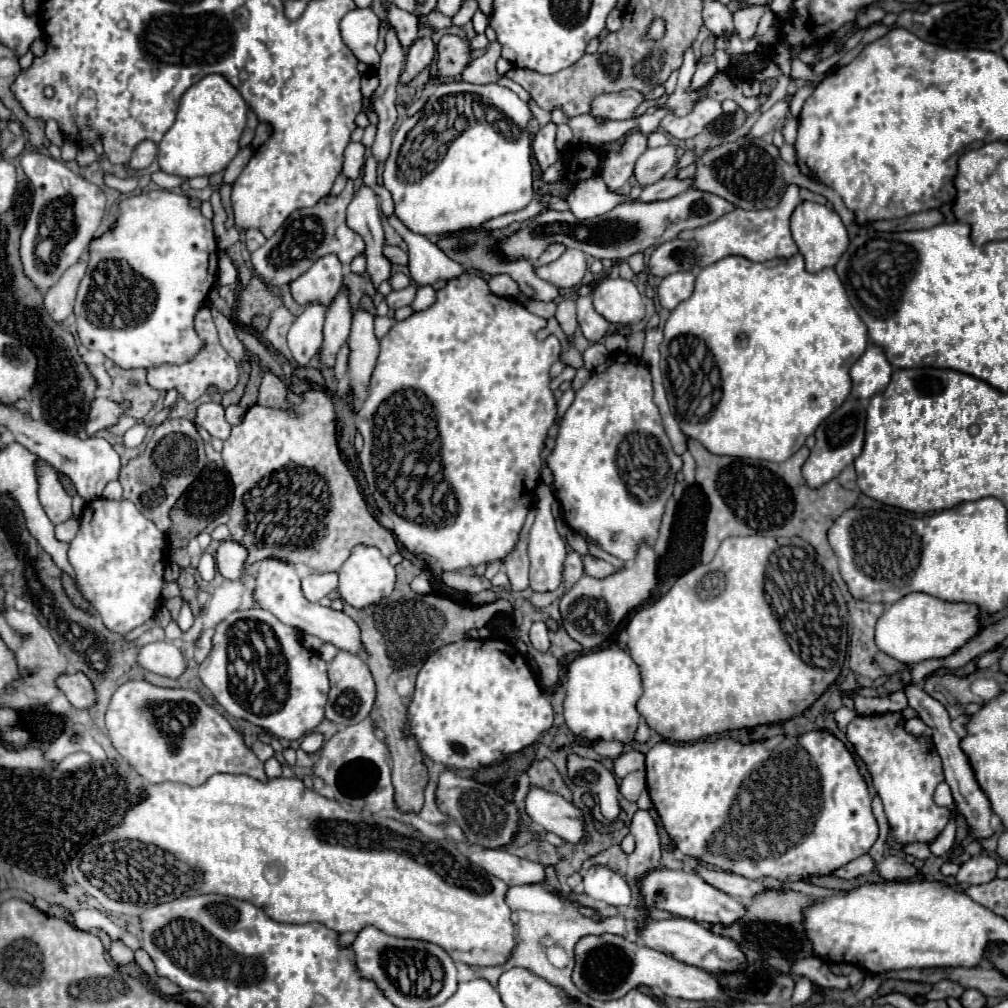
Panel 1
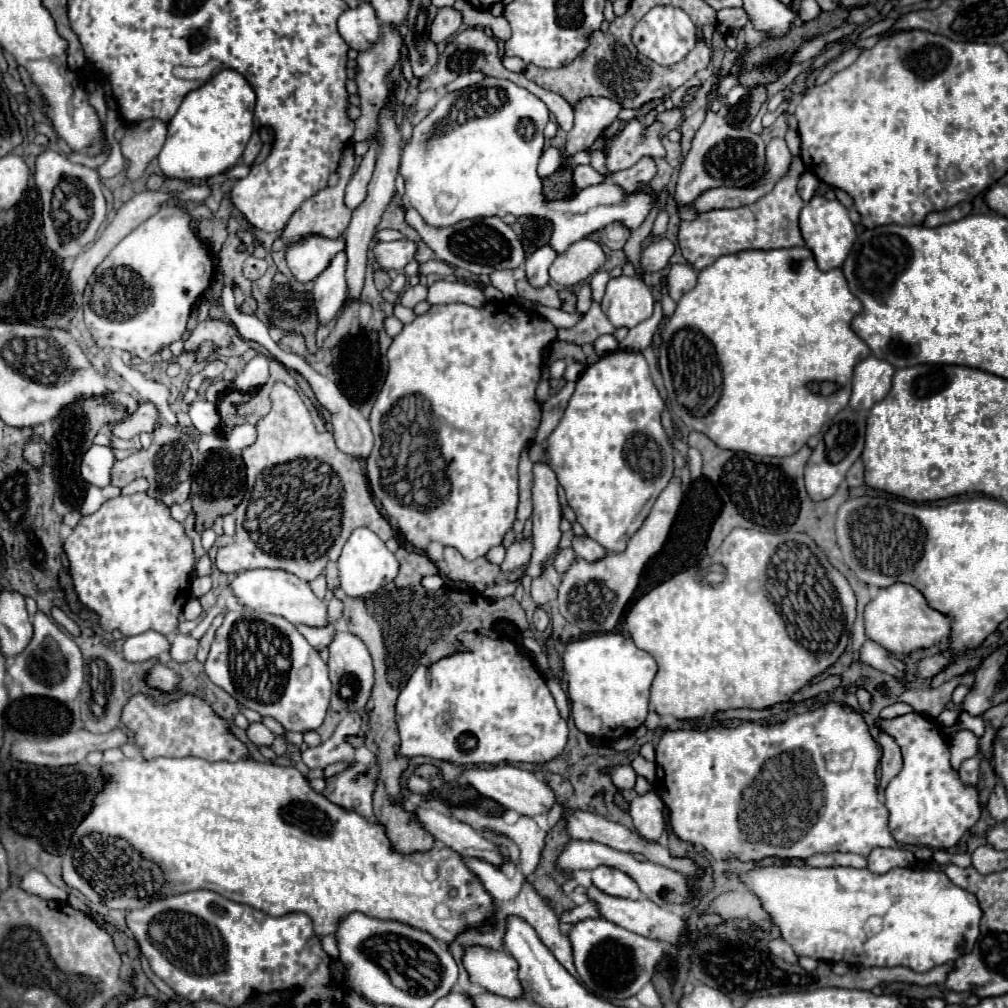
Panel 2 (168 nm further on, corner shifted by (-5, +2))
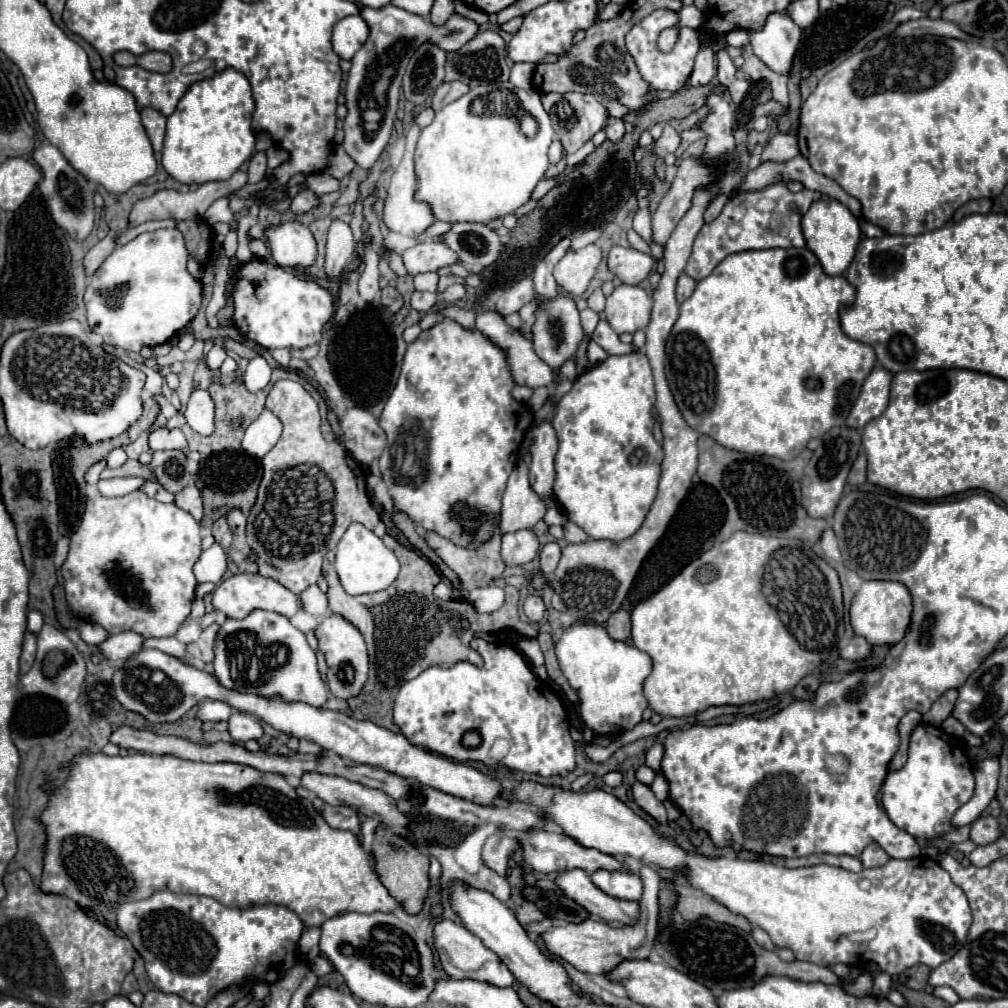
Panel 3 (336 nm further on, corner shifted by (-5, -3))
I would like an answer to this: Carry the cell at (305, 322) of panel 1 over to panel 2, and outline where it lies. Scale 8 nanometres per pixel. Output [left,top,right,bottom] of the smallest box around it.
[311,251,347,323]

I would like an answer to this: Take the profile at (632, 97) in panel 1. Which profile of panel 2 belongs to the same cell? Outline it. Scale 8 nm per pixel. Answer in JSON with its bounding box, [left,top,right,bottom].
[567,97,621,155]

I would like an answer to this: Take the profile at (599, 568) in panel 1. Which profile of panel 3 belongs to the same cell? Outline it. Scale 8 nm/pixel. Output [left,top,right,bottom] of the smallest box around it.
[563,522,589,544]

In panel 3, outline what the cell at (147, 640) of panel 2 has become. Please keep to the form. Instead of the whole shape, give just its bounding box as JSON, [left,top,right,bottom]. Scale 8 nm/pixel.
[99,632,145,662]

